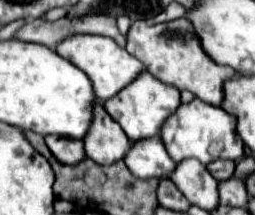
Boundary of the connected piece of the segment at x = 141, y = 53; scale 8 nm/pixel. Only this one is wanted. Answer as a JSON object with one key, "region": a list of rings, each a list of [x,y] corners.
{"region":[[[181,17],[161,25],[147,25],[145,21],[133,21],[127,33],[127,51],[137,57],[145,69],[163,83],[175,85],[179,91],[191,91],[205,103],[219,105],[223,101],[223,81],[233,77],[235,71],[227,65],[217,65],[205,55],[191,23]]]}

